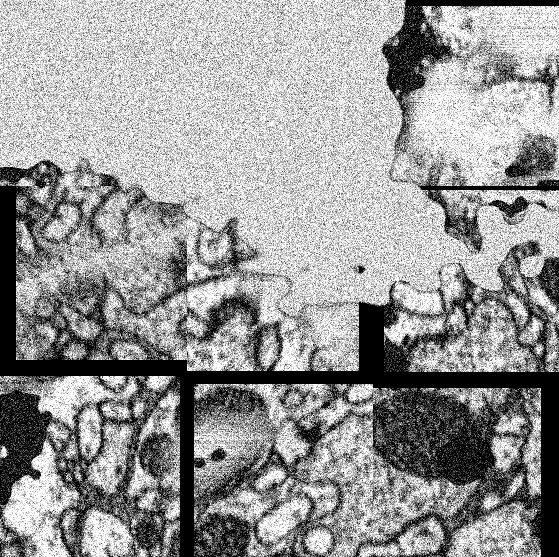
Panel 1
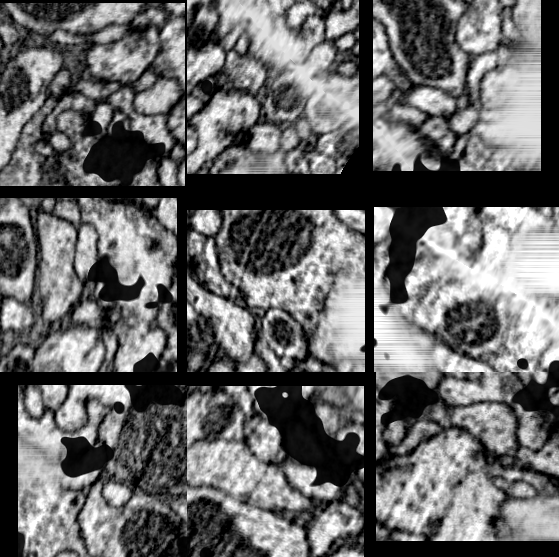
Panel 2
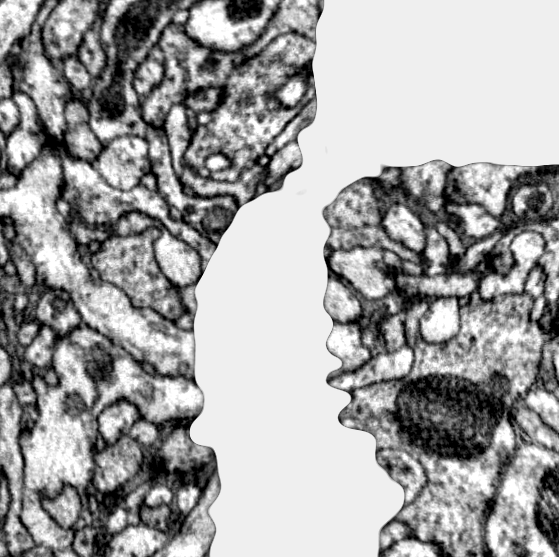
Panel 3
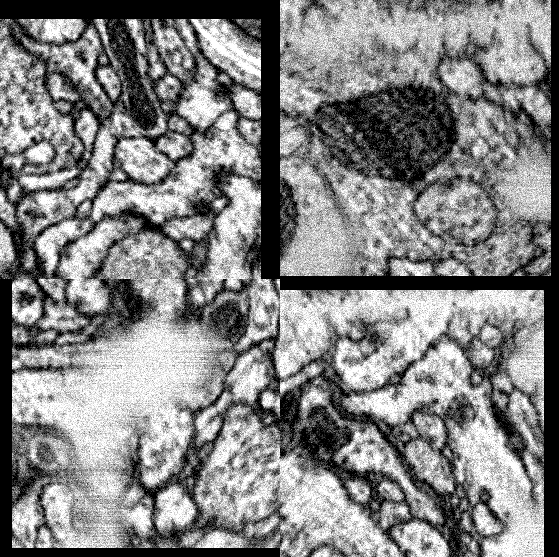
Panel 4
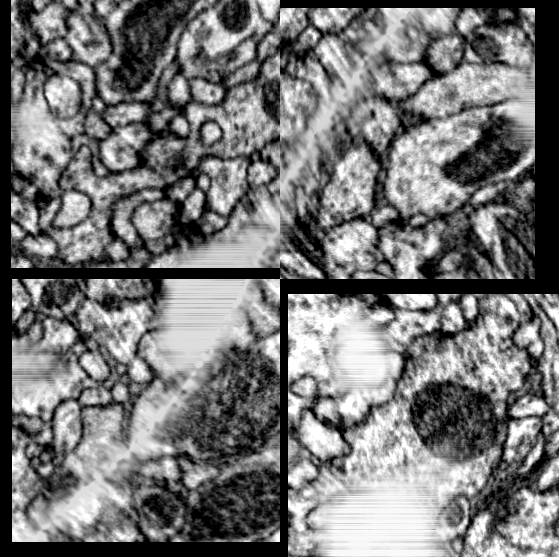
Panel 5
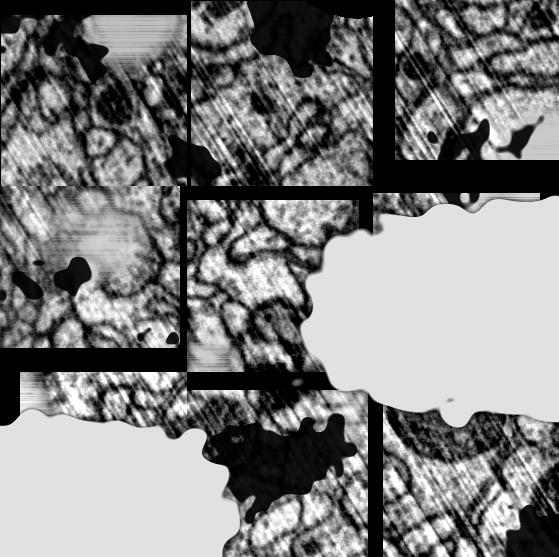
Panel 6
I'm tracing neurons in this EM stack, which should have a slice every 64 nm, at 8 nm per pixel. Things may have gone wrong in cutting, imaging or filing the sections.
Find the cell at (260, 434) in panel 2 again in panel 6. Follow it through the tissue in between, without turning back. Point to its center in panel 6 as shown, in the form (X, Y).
(519, 8)

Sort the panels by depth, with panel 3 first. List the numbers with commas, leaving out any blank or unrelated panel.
3, 4, 6, 1, 5, 2

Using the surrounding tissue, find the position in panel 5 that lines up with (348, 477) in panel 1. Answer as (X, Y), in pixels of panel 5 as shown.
(379, 474)

